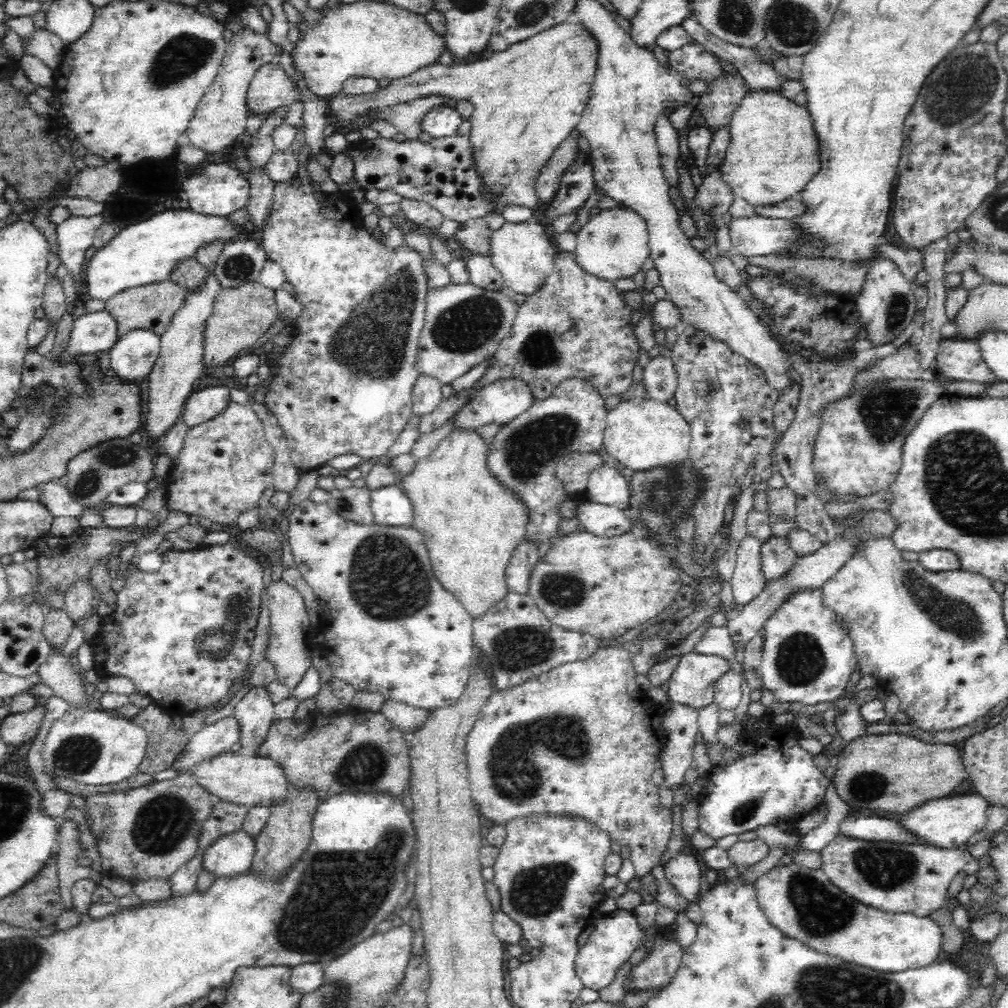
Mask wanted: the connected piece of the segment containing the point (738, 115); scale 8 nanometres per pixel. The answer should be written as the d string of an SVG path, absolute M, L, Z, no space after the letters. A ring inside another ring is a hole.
M772 90L748 92L746 98L742 98L738 108L734 110L732 120L728 122L728 130L730 130L732 140L726 152L726 160L720 166L722 180L728 182L734 196L742 198L752 208L770 208L770 206L776 206L780 202L794 198L794 194L798 194L798 190L802 190L802 186L810 182L810 174L818 170L820 146L818 146L814 122L808 108L798 106L796 102L784 98L778 92L772 92Z

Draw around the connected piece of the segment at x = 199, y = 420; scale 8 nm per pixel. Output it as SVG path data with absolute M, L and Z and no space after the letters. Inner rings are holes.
M210 386L210 388L204 388L200 392L194 392L186 400L182 422L188 428L210 422L212 418L222 414L230 402L232 402L230 388L226 388L226 386Z

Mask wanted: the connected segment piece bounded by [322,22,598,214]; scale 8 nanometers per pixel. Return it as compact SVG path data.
M580 22L580 24L558 24L550 30L544 30L532 38L526 38L518 44L508 46L500 54L492 54L492 58L486 60L474 60L468 64L428 64L418 68L406 78L392 80L386 88L378 88L372 94L366 96L346 96L342 90L336 96L322 98L328 102L328 110L336 124L360 118L362 114L368 114L376 108L396 106L410 102L414 98L424 96L448 96L452 102L468 100L474 104L472 114L472 130L470 130L470 146L472 146L472 160L476 174L484 180L486 188L484 194L490 194L496 200L496 214L502 214L510 206L526 206L534 210L538 206L536 196L536 180L558 150L558 146L576 130L576 126L582 120L582 114L590 102L590 90L592 82L596 80L598 70L598 40L594 34Z

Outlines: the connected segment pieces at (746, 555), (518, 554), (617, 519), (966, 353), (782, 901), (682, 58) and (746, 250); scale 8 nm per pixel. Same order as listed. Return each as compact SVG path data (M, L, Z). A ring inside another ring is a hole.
M746 536L736 550L736 570L732 578L732 592L736 604L750 604L766 588L762 572L762 544Z
M522 540L516 550L512 552L510 564L506 566L506 584L508 592L516 594L528 594L530 588L530 574L534 566L540 562L538 556L538 542L532 540Z
M576 502L576 518L580 524L584 524L586 532L592 532L600 538L614 538L626 532L634 532L630 518L626 518L622 510L598 502Z
M944 338L938 346L936 354L936 366L934 370L938 374L944 374L944 378L958 380L964 384L982 382L982 384L998 384L1000 380L988 370L986 362L982 360L980 348L976 340L954 340Z
M792 862L790 866L772 868L764 876L760 876L754 886L758 894L758 906L772 926L782 930L782 934L804 942L808 948L814 948L818 952L826 950L826 954L838 954L844 962L854 962L858 966L872 968L884 974L896 974L904 970L922 970L926 966L932 966L940 954L940 948L944 948L942 928L932 918L920 918L916 914L888 914L856 902L854 898L842 894L842 890L838 890L830 882L824 870L812 870Z
M686 44L678 50L666 52L668 64L672 70L676 70L680 76L686 76L690 82L694 80L706 80L708 84L720 76L726 76L718 58L712 56L712 52L704 50L704 46L698 44Z
M766 216L734 218L730 222L732 252L750 256L768 256L794 248L796 234L786 220L774 220Z

